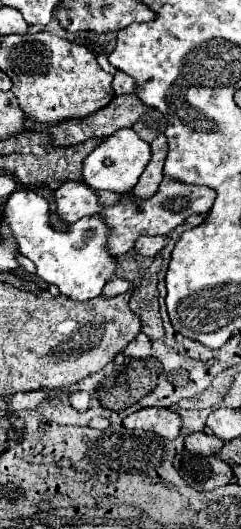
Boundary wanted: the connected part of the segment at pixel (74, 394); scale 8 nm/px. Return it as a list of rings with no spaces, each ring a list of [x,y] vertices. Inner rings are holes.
[[[78,389],[76,391],[70,391],[68,393],[68,401],[78,411],[86,411],[90,407],[90,395],[86,391],[78,391]]]

